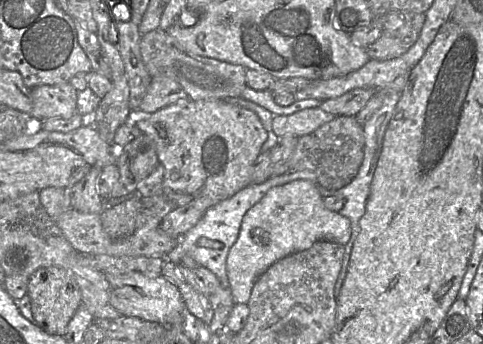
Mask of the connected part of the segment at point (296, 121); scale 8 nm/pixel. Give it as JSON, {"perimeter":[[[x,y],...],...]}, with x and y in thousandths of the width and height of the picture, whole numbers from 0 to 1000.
{"perimeter":[[[663,311],[625,317],[600,334],[571,334],[563,349],[563,378],[576,398],[623,398],[640,390],[696,337]]]}

